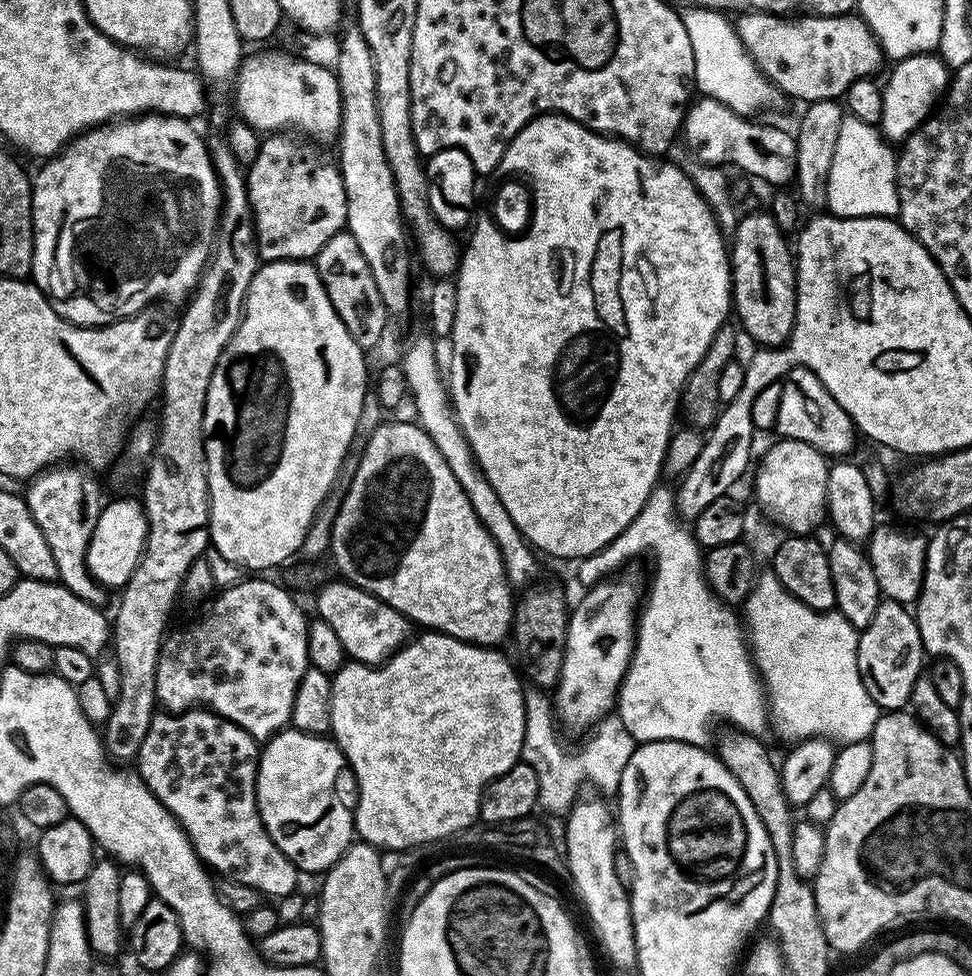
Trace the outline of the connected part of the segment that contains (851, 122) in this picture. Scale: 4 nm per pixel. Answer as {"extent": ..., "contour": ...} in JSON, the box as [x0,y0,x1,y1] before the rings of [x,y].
{"extent":[827,115,899,217],"contour":[[[845,115],[838,134],[834,162],[830,162],[827,211],[834,216],[899,217],[896,189],[896,157],[893,145],[885,140],[879,127]]]}

